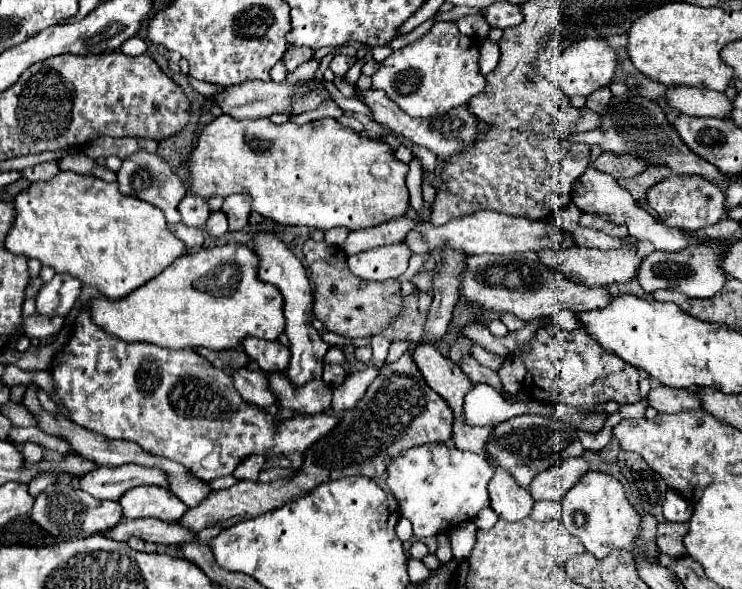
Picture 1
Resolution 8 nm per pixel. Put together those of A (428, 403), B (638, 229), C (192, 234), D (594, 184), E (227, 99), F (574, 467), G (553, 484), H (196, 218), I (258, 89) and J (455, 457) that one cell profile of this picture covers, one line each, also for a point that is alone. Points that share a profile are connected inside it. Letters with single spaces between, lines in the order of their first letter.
A
B D
C
E I
F G
H
J

